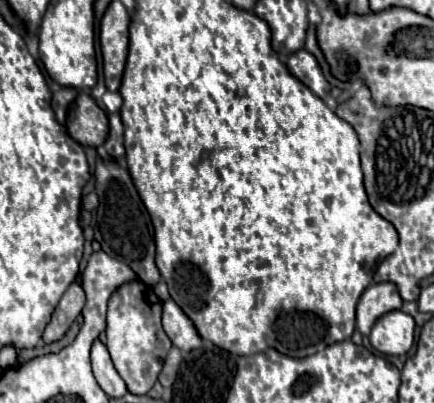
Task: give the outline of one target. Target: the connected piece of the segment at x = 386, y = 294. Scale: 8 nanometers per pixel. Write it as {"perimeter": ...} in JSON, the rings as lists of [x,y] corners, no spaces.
{"perimeter":[[[373,283],[369,285],[357,303],[357,329],[361,335],[369,335],[373,323],[395,309],[401,309],[401,297],[393,283]]]}

